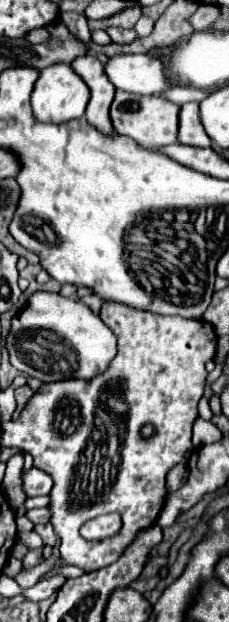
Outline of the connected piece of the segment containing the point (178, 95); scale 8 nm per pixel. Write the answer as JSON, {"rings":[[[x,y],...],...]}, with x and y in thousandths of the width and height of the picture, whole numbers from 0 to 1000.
{"rings":[[[764,135],[764,138],[738,141],[729,148],[712,148],[712,158],[747,161],[747,164],[764,164],[764,167],[782,167],[782,170],[808,167],[808,164],[834,164],[834,161],[878,164],[886,154],[913,154],[913,148],[886,148],[886,145],[869,145],[869,141],[808,141],[808,138],[782,138],[782,135]]]}

